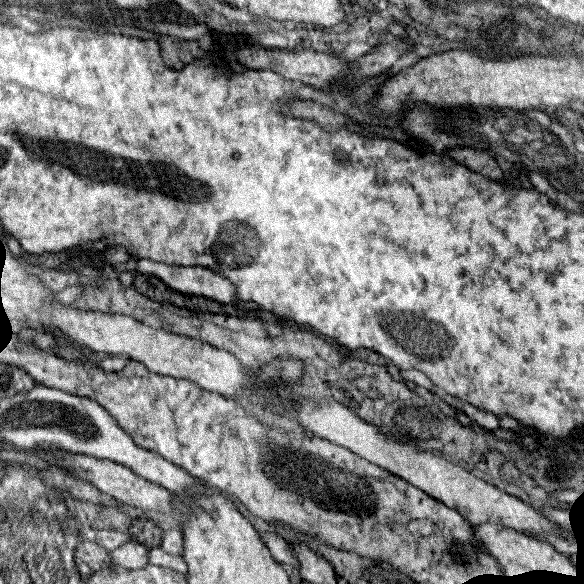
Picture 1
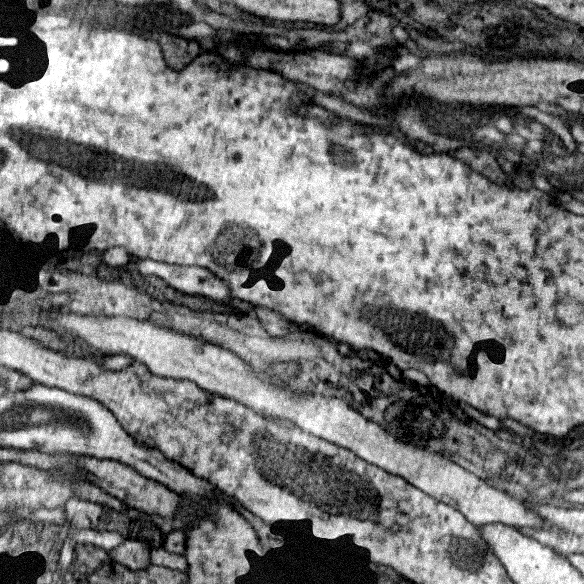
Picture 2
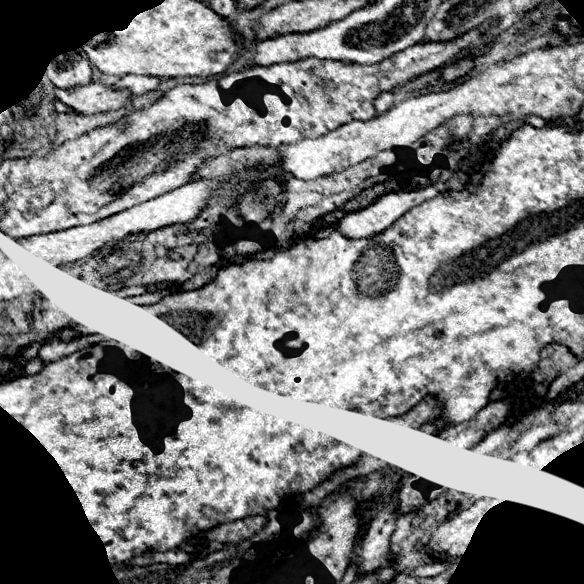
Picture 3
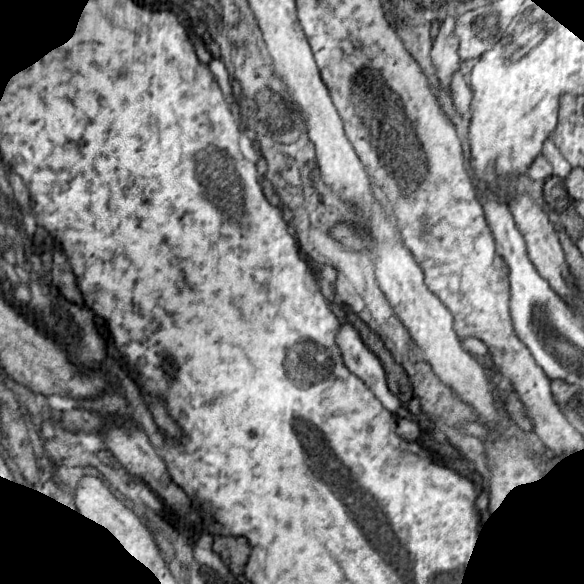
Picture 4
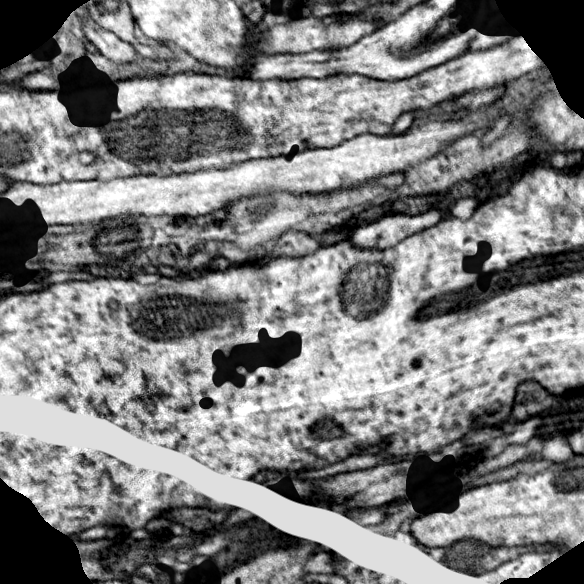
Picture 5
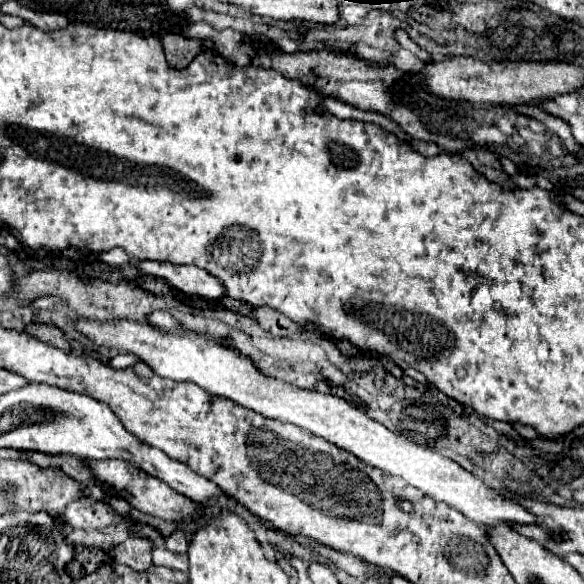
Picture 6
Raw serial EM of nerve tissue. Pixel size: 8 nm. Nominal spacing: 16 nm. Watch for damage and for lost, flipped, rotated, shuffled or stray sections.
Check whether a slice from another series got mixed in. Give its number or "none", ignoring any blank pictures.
none

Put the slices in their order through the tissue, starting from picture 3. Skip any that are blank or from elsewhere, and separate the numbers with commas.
3, 1, 4, 2, 5, 6

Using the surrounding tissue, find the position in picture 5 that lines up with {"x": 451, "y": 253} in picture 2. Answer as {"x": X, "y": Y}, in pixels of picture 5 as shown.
{"x": 183, "y": 406}

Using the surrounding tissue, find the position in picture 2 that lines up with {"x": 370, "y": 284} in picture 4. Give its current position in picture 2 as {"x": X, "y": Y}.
{"x": 236, "y": 347}

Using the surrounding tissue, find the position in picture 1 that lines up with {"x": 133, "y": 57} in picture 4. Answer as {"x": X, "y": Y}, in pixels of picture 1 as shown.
{"x": 563, "y": 378}

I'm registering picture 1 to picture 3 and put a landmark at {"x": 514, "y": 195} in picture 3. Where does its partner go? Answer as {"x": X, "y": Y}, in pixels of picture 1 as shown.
{"x": 84, "y": 206}

